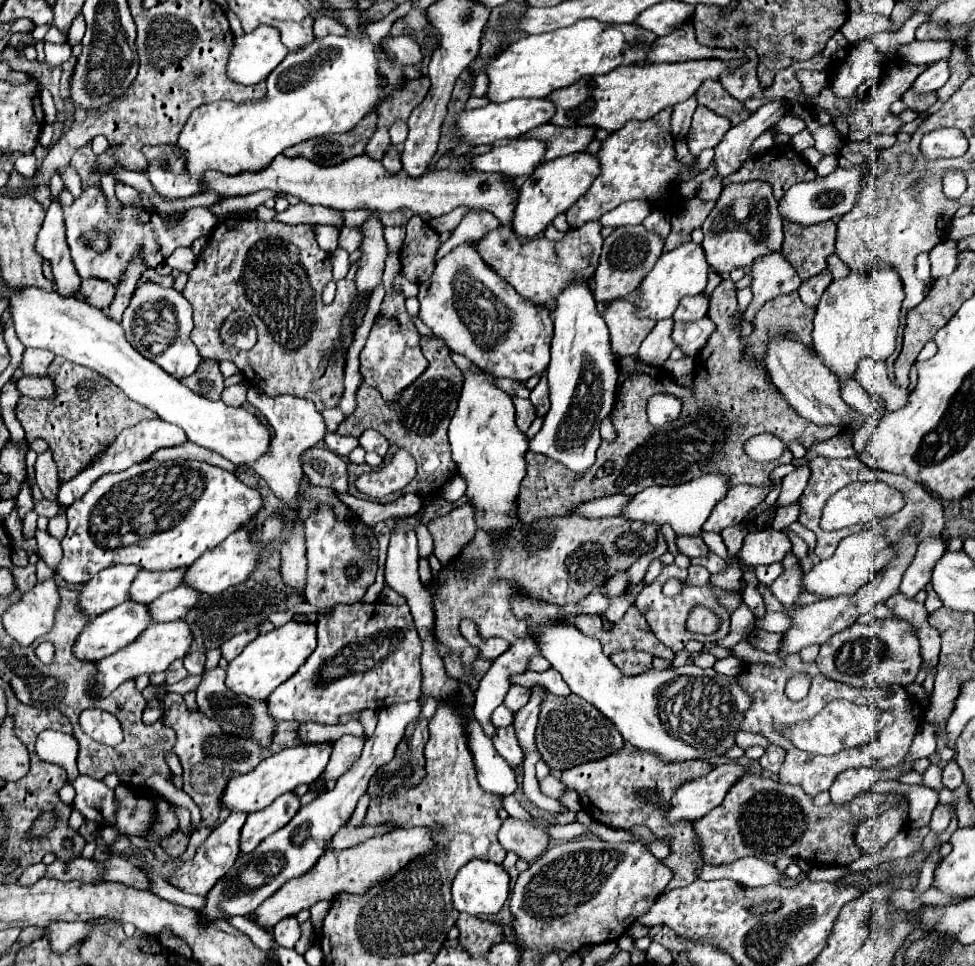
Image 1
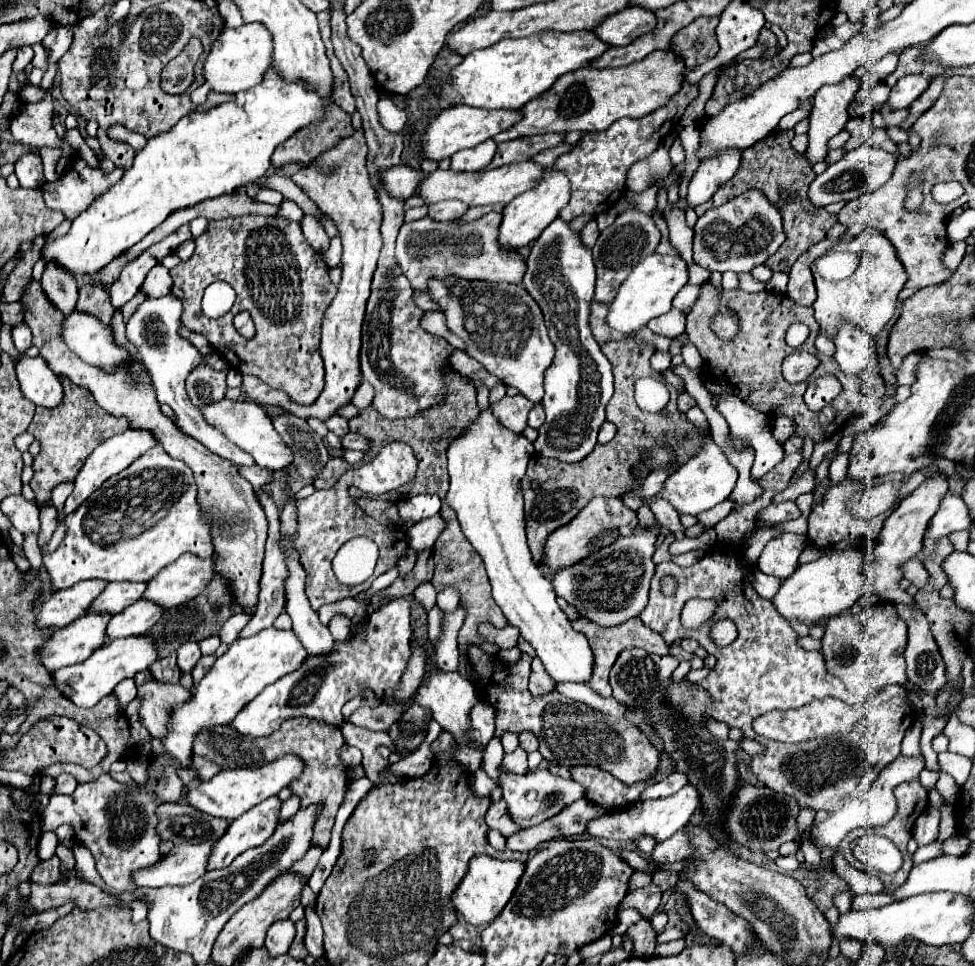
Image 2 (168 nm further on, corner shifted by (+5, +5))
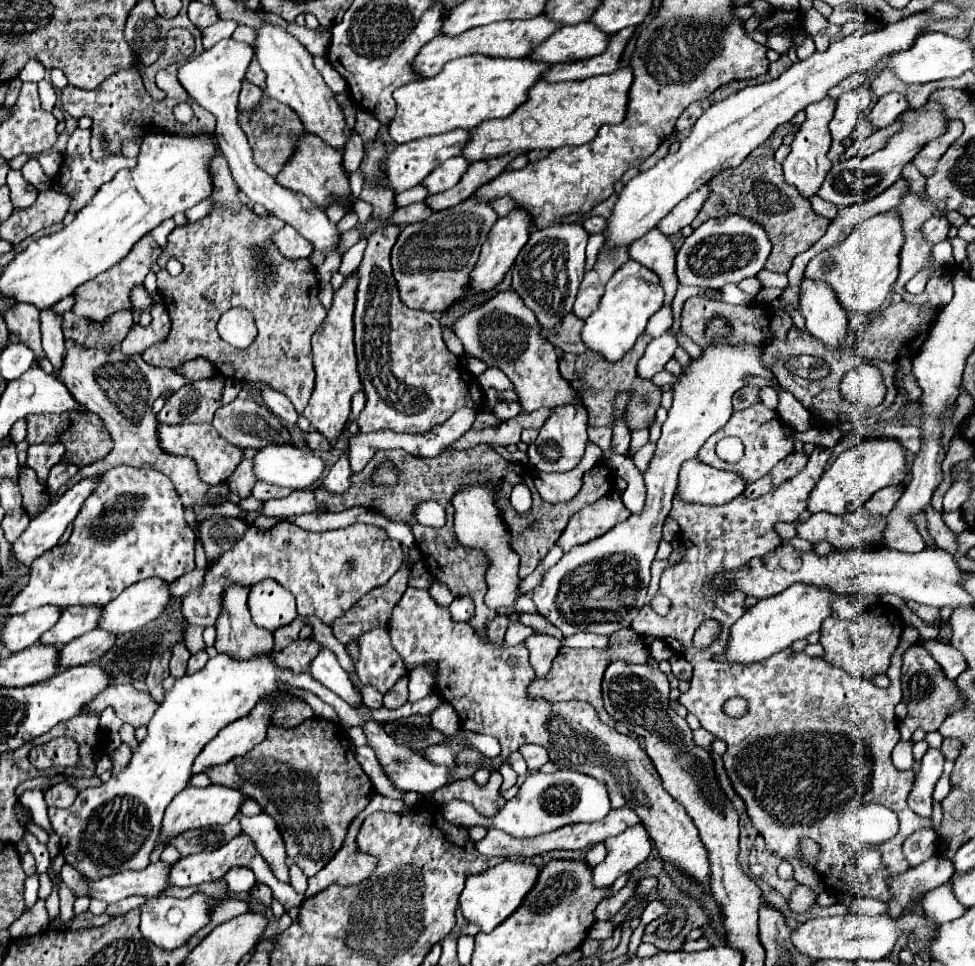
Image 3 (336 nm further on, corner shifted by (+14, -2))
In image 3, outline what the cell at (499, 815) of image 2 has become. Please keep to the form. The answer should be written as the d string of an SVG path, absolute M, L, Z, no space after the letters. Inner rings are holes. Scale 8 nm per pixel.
M493 772L487 786L477 786L473 780L457 780L451 786L443 786L441 790L429 794L429 798L437 804L449 802L449 794L457 794L457 798L473 804L473 808L483 814L485 818L491 818L501 808L501 796L499 788L503 784L503 778L499 772Z

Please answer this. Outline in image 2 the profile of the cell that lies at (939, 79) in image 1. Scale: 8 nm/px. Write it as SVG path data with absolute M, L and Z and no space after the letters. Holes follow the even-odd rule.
M920 75L902 77L902 79L892 87L886 105L888 105L890 109L906 109L906 107L910 107L912 101L916 101L916 99L926 91L928 85L930 85L930 79L920 77Z

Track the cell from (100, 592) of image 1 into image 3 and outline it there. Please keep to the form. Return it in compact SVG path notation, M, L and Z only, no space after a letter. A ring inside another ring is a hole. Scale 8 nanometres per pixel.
M41 606L35 610L29 610L25 614L11 616L1 632L1 640L11 652L25 650L45 634L45 630L51 630L57 624L57 618L61 618L63 610L57 610L57 606Z

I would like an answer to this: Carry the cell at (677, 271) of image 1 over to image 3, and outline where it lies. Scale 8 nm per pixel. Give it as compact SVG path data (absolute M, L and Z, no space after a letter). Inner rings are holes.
M629 260L607 282L599 308L585 320L581 332L583 342L589 350L601 352L609 362L619 360L629 348L633 348L639 334L643 334L647 320L663 306L663 298L665 290L661 286L661 278L657 278L653 270L641 266L639 262Z

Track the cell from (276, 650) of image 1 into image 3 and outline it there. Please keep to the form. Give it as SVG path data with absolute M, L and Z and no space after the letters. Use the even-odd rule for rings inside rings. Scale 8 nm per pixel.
M219 652L215 658L209 658L205 668L193 676L179 678L175 686L165 692L165 700L159 704L147 726L147 738L139 744L139 748L133 752L131 764L117 778L111 778L97 788L81 790L75 802L65 810L49 808L49 820L55 834L61 838L61 854L65 856L67 864L91 880L105 878L121 870L143 870L149 866L149 856L161 830L163 812L175 794L189 784L191 766L197 754L211 738L215 738L221 728L237 718L243 718L265 694L277 692L281 682L313 692L319 698L327 698L345 728L361 726L361 722L369 720L389 722L416 714L430 715L443 702L441 696L433 692L417 702L407 702L398 709L353 708L345 700L337 698L337 694L333 694L329 688L321 686L321 682L317 682L309 672L293 672L291 668L283 668L271 658L271 654L255 654L249 660L237 660L231 654Z

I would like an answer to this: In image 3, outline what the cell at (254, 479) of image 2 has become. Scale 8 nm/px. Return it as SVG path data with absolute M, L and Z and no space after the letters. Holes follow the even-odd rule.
M257 482L253 486L253 496L257 500L267 502L267 500L273 500L273 498L285 498L289 494L287 494L287 488L283 488L283 486L273 486L273 484L267 484L267 482Z

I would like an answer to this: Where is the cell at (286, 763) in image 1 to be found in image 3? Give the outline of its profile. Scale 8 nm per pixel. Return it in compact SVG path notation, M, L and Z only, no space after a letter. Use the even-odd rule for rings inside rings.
M211 784L207 788L187 786L167 806L157 842L161 842L161 840L167 842L169 838L173 838L173 836L177 836L177 834L181 834L185 830L191 830L191 828L205 828L205 826L227 824L227 822L231 822L239 814L239 810L241 810L245 800L247 800L247 796L241 790L229 788L229 786L221 786L221 784Z

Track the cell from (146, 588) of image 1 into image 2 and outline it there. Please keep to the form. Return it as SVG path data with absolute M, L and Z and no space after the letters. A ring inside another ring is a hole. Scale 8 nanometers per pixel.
M108 583L106 589L90 603L86 613L116 615L142 597L146 583Z

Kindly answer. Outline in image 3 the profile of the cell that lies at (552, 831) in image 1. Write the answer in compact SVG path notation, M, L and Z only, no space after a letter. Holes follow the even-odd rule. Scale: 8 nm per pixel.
M637 822L637 826L629 826L629 830L623 830L619 836L605 838L603 842L607 858L603 860L603 870L595 870L593 874L593 884L599 888L611 886L615 878L645 862L653 844L643 822Z

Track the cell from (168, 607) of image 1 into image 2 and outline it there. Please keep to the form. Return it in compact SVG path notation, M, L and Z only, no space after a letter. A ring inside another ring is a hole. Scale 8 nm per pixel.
M140 599L108 621L106 637L112 641L120 637L144 635L162 617L162 613L164 611L158 611L158 607L154 607L152 603L146 603L146 599Z

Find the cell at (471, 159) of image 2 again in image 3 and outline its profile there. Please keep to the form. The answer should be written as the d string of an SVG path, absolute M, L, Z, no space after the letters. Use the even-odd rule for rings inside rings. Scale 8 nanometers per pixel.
M453 156L449 160L445 160L441 166L437 166L423 180L423 184L429 190L429 194L437 194L437 192L449 190L461 180L461 174L465 174L465 168L469 168L469 162L465 162L465 158L461 158L461 156Z

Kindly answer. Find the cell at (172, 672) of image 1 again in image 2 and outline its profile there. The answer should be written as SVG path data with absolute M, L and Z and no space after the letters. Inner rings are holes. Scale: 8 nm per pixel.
M168 655L164 659L158 659L152 667L150 673L156 681L164 683L178 683L180 681L180 669L176 665L176 655Z

